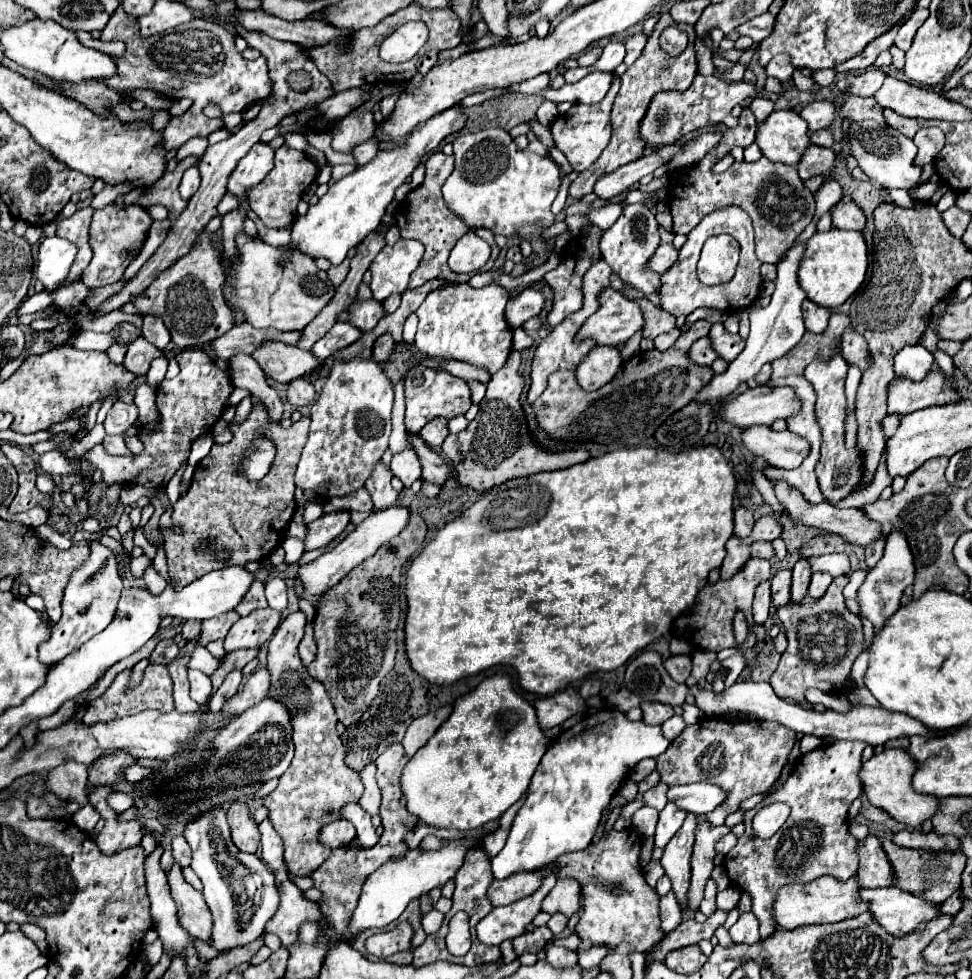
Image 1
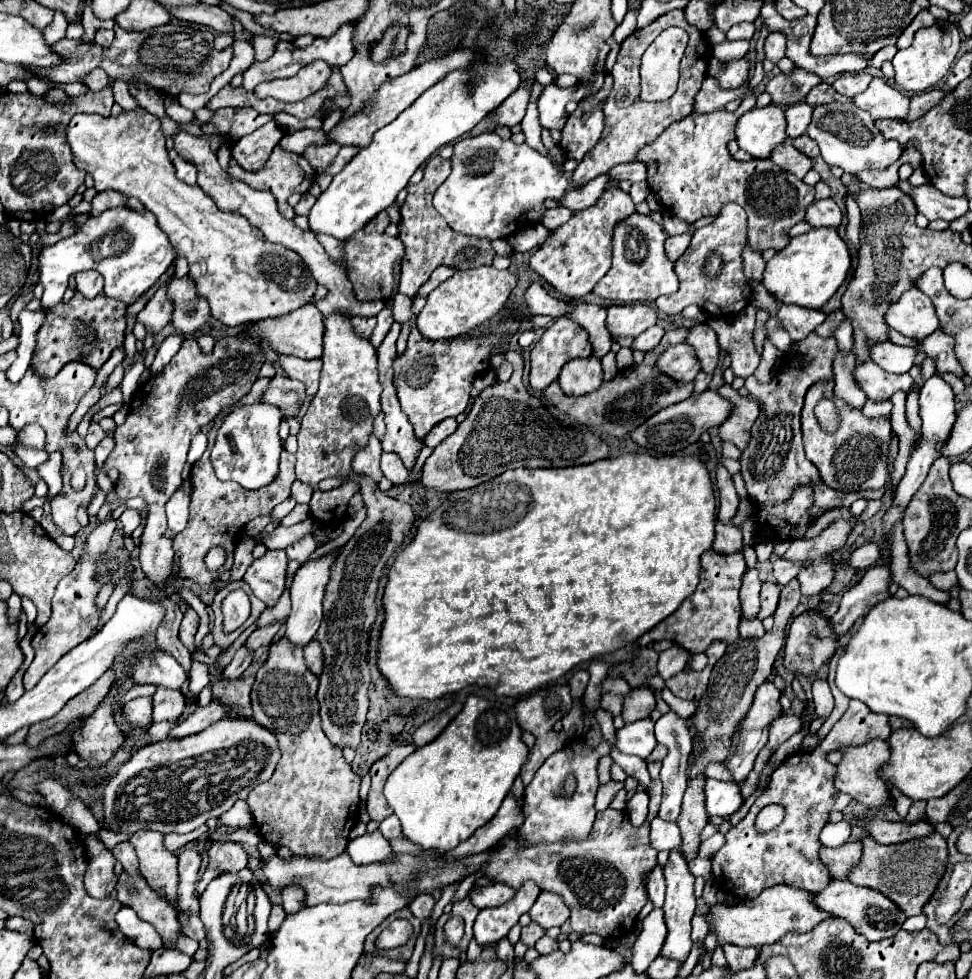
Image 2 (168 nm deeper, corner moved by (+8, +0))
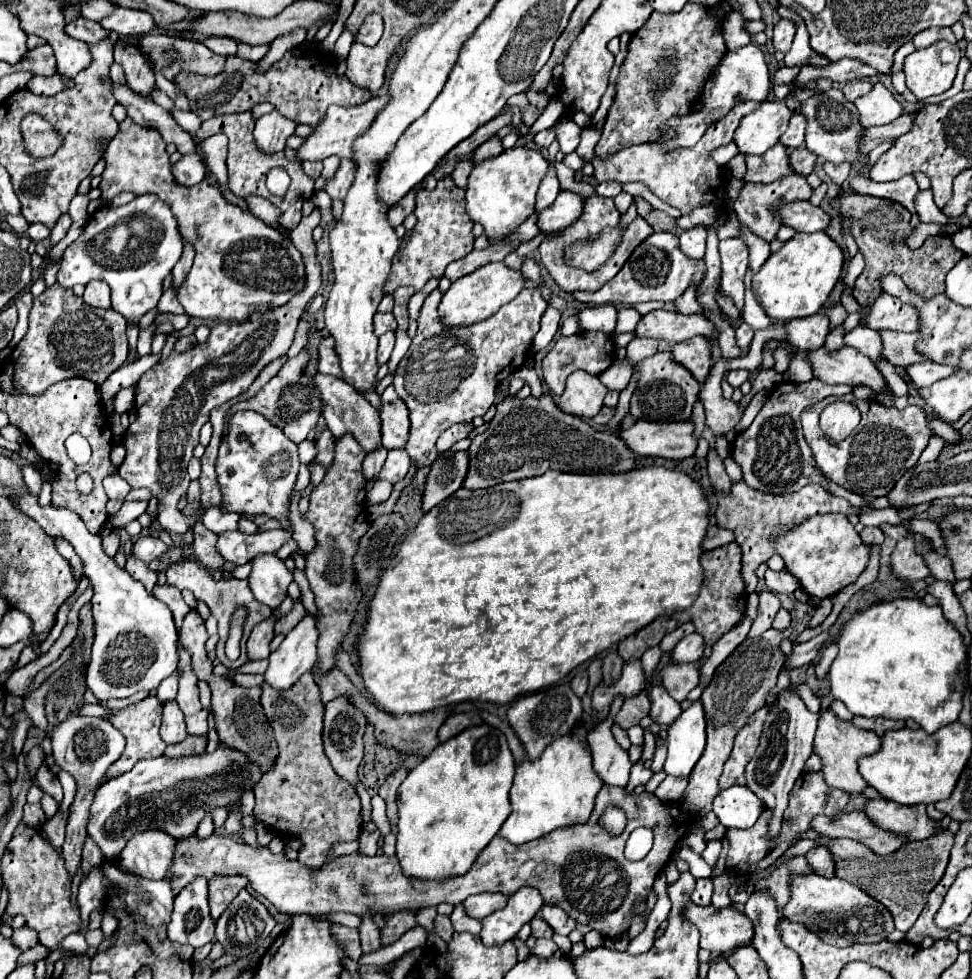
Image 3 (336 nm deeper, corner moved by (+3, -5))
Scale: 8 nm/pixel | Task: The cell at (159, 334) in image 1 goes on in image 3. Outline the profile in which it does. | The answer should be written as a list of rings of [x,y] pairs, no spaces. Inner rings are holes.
[[[185,247],[183,249],[183,255],[181,255],[181,259],[177,261],[177,265],[173,267],[173,289],[175,289],[175,293],[181,289],[181,283],[185,283],[185,275],[189,273],[189,269],[191,269],[191,263],[193,263],[193,257],[195,257],[195,251],[193,251],[193,247]]]

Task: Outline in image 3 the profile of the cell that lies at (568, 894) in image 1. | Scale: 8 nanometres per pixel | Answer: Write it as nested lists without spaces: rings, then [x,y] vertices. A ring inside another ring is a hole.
[[[543,905],[539,913],[557,935],[569,935],[575,929],[575,921],[557,905]]]

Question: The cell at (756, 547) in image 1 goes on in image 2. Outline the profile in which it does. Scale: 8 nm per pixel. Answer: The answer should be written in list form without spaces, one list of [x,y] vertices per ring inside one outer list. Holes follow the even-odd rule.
[[[716,522],[716,538],[714,538],[714,544],[712,548],[720,554],[732,554],[736,550],[742,548],[742,532],[740,528],[732,526],[732,524],[722,524],[722,522]]]

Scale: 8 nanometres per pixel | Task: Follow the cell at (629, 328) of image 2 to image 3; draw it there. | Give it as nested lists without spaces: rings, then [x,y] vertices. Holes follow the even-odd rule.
[[[651,311],[635,327],[637,337],[685,341],[695,335],[717,337],[713,323],[705,315],[681,315],[673,311]]]

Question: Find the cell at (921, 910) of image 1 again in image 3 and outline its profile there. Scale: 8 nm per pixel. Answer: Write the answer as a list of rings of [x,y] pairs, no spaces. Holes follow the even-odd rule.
[[[793,875],[791,879],[791,899],[783,909],[789,921],[803,923],[815,931],[825,943],[845,947],[853,943],[879,943],[891,931],[895,931],[893,917],[889,911],[877,903],[877,899],[865,895],[859,887],[843,879],[825,879],[821,875]]]

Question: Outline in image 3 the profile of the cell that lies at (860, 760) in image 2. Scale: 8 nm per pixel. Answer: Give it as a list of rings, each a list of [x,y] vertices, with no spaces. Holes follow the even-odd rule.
[[[831,711],[821,713],[817,735],[815,735],[815,743],[813,743],[813,751],[823,761],[825,783],[829,783],[829,787],[837,787],[837,789],[841,789],[841,791],[845,791],[849,795],[861,795],[869,785],[861,777],[861,773],[857,769],[857,763],[859,763],[861,757],[877,753],[879,749],[881,749],[881,739],[873,731],[857,729],[849,721],[837,719]]]

